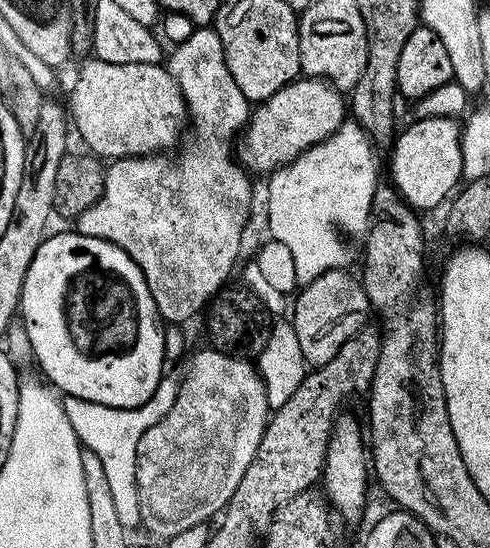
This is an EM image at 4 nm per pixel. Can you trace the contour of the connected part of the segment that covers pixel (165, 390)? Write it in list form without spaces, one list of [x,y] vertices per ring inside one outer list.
[[[165,375],[159,381],[157,391],[144,405],[137,408],[107,408],[97,403],[89,403],[80,397],[62,398],[63,410],[69,423],[73,424],[74,433],[78,435],[80,444],[101,460],[105,475],[108,477],[109,491],[112,492],[113,504],[121,518],[123,528],[131,531],[134,525],[140,524],[139,496],[136,487],[136,449],[141,435],[159,422],[169,413],[179,394],[178,378]]]

